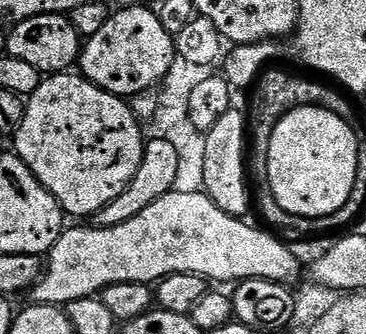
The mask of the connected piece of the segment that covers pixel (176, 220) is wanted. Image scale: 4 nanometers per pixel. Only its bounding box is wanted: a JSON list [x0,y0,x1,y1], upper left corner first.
[31,191,301,307]

